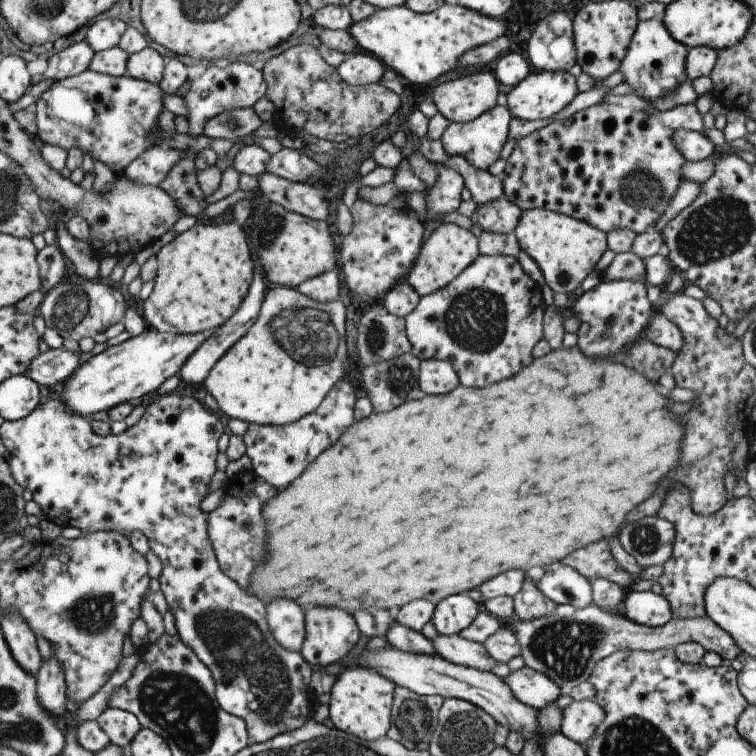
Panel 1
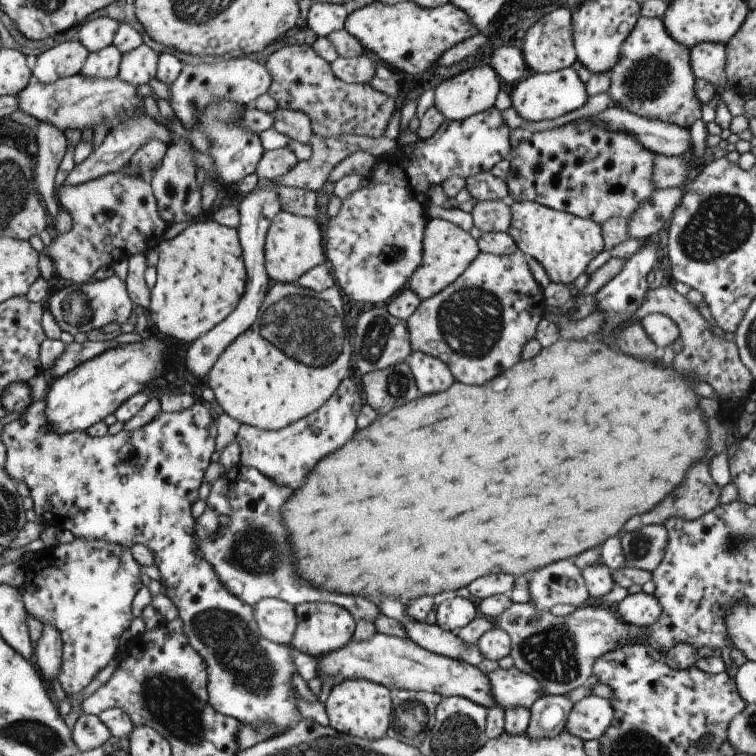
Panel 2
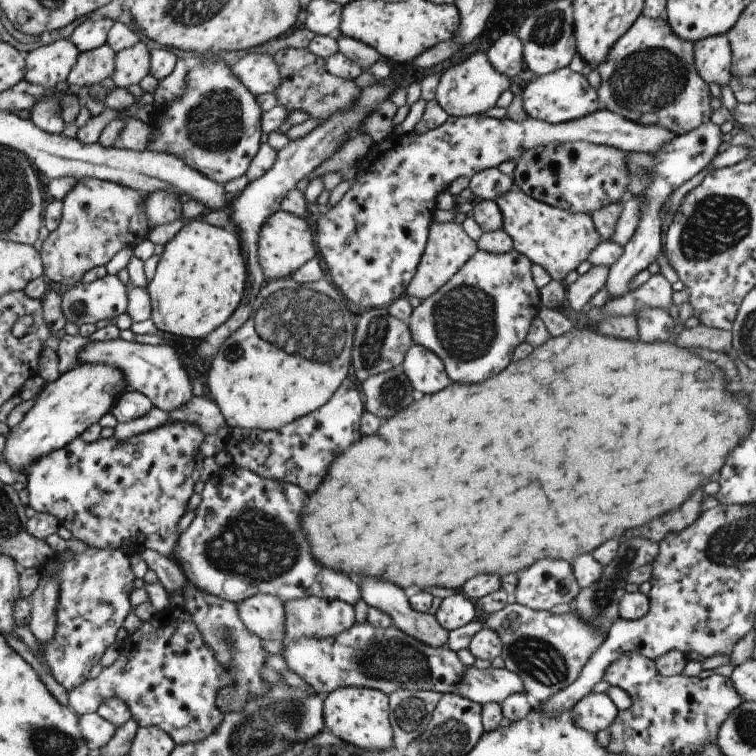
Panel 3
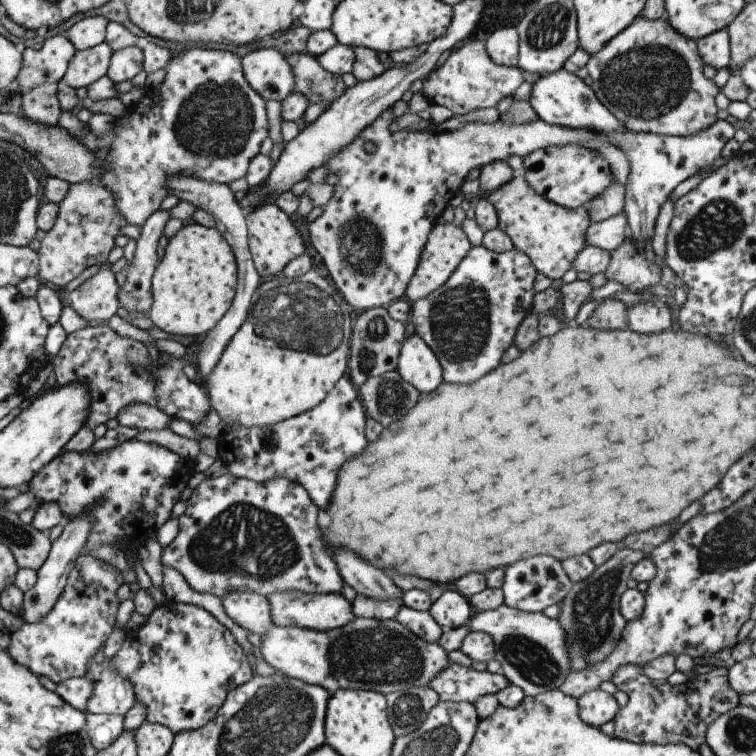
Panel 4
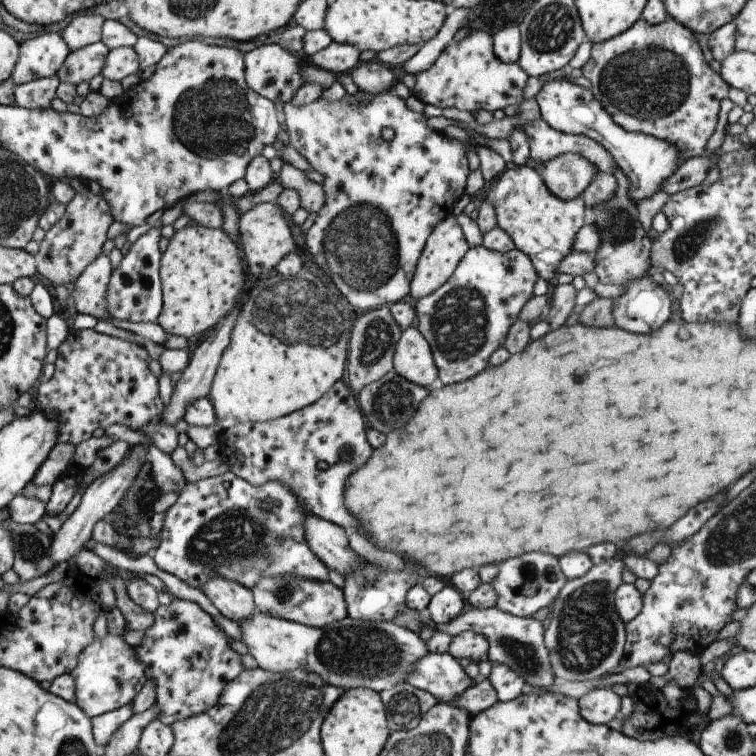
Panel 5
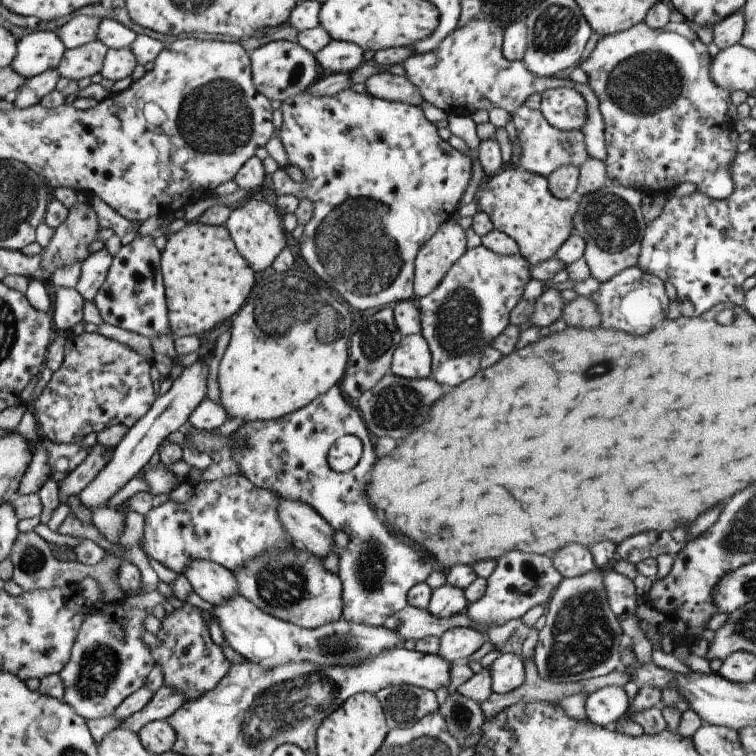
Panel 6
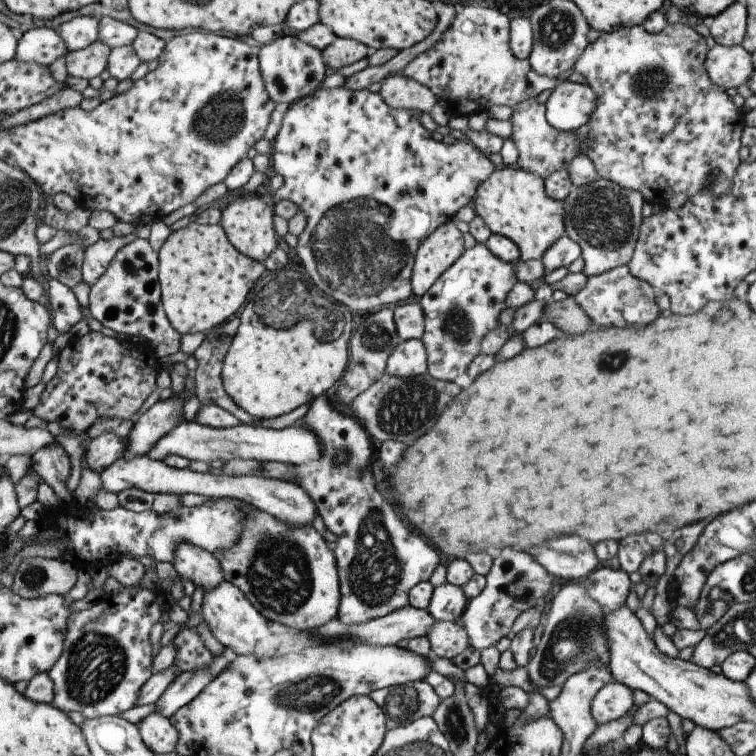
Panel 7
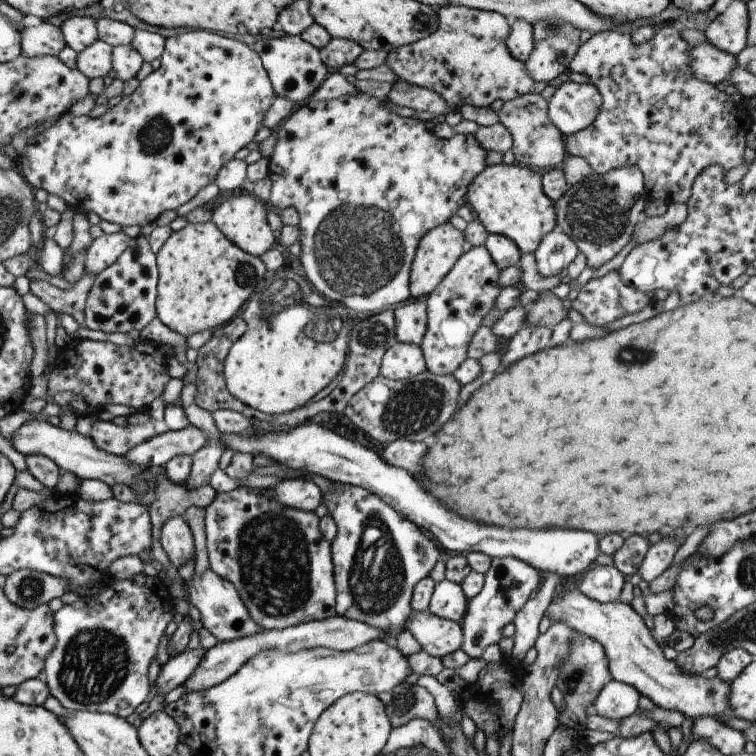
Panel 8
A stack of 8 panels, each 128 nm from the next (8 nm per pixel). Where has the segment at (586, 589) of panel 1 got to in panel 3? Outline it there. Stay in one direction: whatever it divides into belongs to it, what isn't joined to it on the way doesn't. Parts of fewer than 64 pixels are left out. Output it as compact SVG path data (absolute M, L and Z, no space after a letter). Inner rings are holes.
M537 560L531 566L519 570L517 583L510 600L533 611L549 612L557 604L571 604L580 590L573 577L570 564L563 560Z

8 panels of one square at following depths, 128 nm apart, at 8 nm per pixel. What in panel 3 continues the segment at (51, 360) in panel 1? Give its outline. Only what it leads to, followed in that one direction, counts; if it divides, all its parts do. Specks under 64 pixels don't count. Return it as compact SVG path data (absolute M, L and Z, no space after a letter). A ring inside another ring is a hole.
M116 340L92 341L78 353L78 364L105 364L118 369L130 390L149 398L151 405L169 413L182 408L193 397L192 384L175 350L165 345L137 344Z

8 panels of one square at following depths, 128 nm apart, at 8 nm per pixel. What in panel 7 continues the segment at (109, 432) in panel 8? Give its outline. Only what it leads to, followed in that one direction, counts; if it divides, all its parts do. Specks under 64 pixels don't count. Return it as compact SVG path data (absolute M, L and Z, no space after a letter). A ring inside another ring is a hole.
M104 432L95 436L88 442L87 449L85 450L86 468L92 472L99 474L99 471L105 470L107 466L111 466L118 457L121 457L127 448L127 438L122 439L115 434Z

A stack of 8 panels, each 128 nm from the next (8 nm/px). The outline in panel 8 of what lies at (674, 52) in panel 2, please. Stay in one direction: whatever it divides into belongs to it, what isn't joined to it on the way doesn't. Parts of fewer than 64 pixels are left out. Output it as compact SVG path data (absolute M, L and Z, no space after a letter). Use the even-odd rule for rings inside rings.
M663 24L659 26L653 38L650 38L647 42L640 44L633 44L631 42L631 32L623 34L623 32L615 32L615 30L605 30L605 32L597 32L579 45L577 52L573 55L567 71L577 72L577 74L583 74L587 76L589 82L597 89L597 92L601 95L601 106L595 120L591 122L591 125L587 126L575 134L569 135L565 138L566 154L575 155L585 159L585 162L595 171L597 174L607 174L610 170L618 168L636 166L643 177L643 196L647 200L656 200L657 198L663 200L666 204L669 202L686 203L689 195L691 194L691 187L697 174L701 170L715 164L724 171L731 170L735 166L743 161L743 150L745 150L745 132L751 124L750 112L748 109L736 107L736 103L731 100L729 95L726 95L722 91L719 91L715 85L711 85L707 82L701 82L697 78L691 76L691 70L689 70L689 58L687 58L687 50L689 45L681 38L680 32L673 28L670 24Z

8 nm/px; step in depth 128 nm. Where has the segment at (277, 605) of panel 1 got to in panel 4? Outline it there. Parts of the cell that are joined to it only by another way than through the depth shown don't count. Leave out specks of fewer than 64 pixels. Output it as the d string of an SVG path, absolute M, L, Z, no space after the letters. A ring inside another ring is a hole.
M228 591L220 598L225 615L251 634L263 636L273 625L266 598L247 591Z

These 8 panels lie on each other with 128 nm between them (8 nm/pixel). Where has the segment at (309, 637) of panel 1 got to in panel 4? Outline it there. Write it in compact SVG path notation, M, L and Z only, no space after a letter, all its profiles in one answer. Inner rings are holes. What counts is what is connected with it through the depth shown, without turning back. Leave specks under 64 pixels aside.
M278 591L265 596L269 606L270 618L274 626L307 628L309 630L333 630L349 623L354 617L350 602L340 593L305 593L300 591Z

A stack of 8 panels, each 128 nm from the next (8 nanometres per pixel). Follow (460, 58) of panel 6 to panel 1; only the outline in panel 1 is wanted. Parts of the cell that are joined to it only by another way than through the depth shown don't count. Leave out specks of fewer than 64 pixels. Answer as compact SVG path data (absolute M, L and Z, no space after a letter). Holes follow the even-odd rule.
M475 72L437 84L430 99L448 122L467 123L496 106L497 85L489 72Z

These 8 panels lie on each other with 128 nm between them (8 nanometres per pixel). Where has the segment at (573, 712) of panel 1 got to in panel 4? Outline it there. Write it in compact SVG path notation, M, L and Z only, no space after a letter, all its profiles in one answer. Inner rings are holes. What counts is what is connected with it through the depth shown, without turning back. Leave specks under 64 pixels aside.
M596 689L575 700L579 720L587 726L598 728L613 720L619 707L612 695Z

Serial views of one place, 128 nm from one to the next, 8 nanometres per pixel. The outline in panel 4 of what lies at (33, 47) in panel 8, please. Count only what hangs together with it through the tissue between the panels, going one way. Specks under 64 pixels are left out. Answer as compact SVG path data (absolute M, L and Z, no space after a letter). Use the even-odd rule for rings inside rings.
M60 35L45 39L39 50L25 48L22 53L21 69L16 80L19 92L32 90L44 83L62 81L68 63L76 51Z

